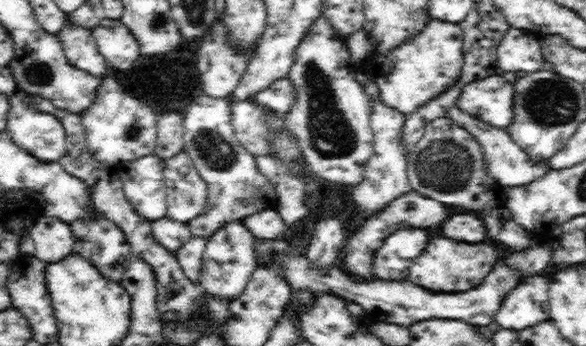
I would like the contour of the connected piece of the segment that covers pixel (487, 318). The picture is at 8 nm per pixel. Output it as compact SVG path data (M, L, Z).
M283 238L261 239L255 241L253 248L255 248L257 267L263 266L269 261L269 254L285 253L285 280L289 282L292 291L311 290L315 294L339 295L349 302L359 303L367 311L375 312L377 322L397 324L407 329L415 322L437 317L470 322L471 325L476 325L484 330L486 326L494 322L494 314L500 308L505 296L521 282L521 274L517 270L509 268L505 264L505 260L498 259L479 287L457 293L431 293L429 289L423 289L409 281L385 281L375 278L373 281L365 282L349 276L336 267L312 267L312 263L304 254L298 255L295 251L287 251L289 249L288 242Z

